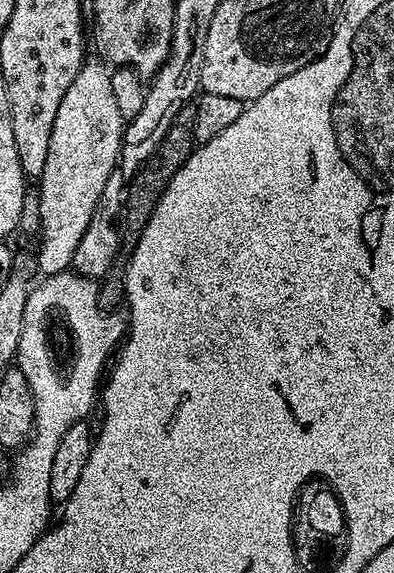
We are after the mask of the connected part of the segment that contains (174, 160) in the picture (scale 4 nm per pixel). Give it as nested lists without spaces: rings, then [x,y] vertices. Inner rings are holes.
[[[189,102],[180,105],[171,117],[168,129],[158,146],[158,150],[154,150],[152,157],[129,180],[124,198],[124,214],[120,233],[120,242],[125,249],[131,250],[136,245],[146,222],[150,222],[150,214],[154,214],[154,206],[158,206],[170,178],[174,178],[174,174],[178,174],[178,170],[186,162],[188,155],[192,153],[193,147],[197,143],[194,134],[195,117],[195,103]]]

